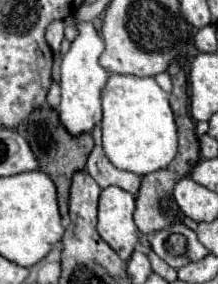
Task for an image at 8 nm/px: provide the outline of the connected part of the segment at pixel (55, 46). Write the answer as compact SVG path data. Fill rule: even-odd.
M53 21L53 23L49 23L49 27L45 31L45 39L47 39L49 47L53 49L53 53L59 51L59 45L63 41L63 29L65 29L63 21Z

